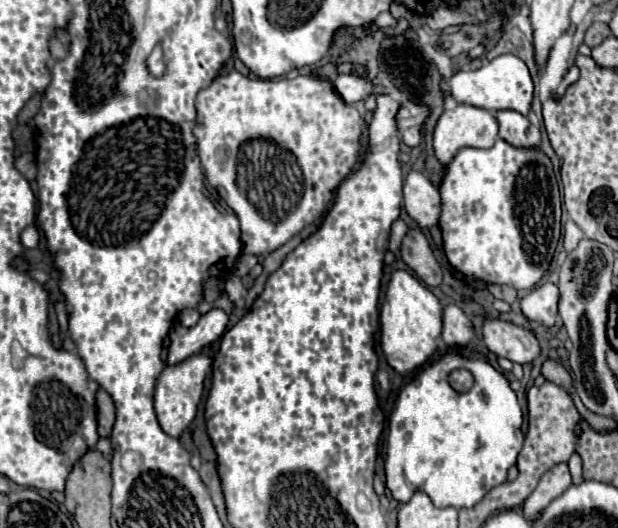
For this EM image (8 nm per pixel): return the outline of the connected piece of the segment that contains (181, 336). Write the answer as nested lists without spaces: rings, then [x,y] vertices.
[[[210,310],[200,318],[194,328],[174,326],[170,332],[170,348],[168,348],[168,366],[176,366],[190,356],[202,352],[202,348],[210,346],[212,342],[220,340],[226,332],[228,316],[222,310]]]

